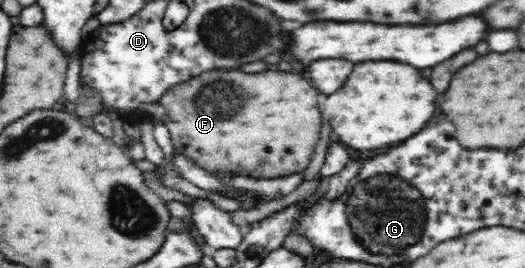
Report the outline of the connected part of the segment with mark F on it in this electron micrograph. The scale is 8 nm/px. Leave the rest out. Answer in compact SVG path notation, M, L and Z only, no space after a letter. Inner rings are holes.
M289 69L285 71L265 71L265 73L241 73L241 70L235 71L221 71L213 70L210 72L203 72L194 78L187 80L186 82L179 83L177 86L171 87L159 104L164 108L166 118L161 123L167 127L169 134L171 134L171 142L173 142L173 154L185 156L187 160L195 162L196 167L201 167L204 171L207 171L210 175L218 178L219 175L224 177L252 177L255 179L261 178L281 178L289 177L289 175L301 174L309 165L311 161L311 155L315 153L315 147L317 141L319 141L319 131L321 131L321 108L320 103L322 98L317 96L317 89L311 87L311 83L303 77L299 77L298 74L294 74Z

